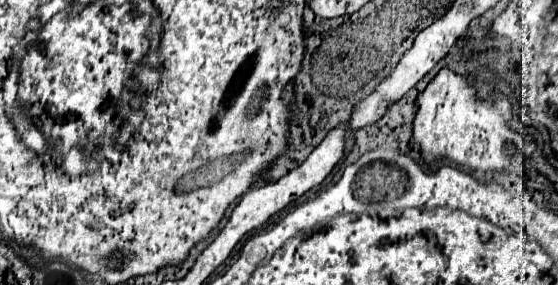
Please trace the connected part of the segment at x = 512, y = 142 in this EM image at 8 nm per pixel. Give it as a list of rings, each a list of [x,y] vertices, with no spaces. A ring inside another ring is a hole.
[[[441,68],[441,72],[417,96],[417,112],[413,116],[413,138],[419,144],[421,158],[429,166],[439,162],[441,158],[449,158],[463,168],[479,172],[493,172],[493,170],[521,172],[527,160],[527,152],[525,152],[525,138],[509,126],[509,122],[515,116],[513,104],[501,92],[493,92],[489,99],[497,100],[481,101],[477,98],[477,82],[473,74],[455,74],[449,68]]]

